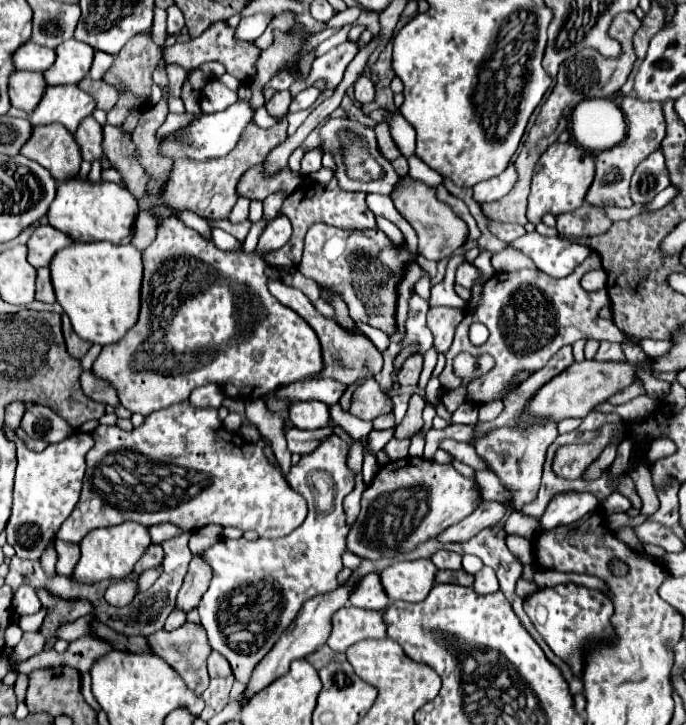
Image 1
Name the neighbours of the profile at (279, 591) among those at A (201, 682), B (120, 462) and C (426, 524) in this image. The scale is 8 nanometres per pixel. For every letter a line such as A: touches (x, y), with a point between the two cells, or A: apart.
A: touches (207, 636)
B: touches (302, 521)
C: touches (346, 537)

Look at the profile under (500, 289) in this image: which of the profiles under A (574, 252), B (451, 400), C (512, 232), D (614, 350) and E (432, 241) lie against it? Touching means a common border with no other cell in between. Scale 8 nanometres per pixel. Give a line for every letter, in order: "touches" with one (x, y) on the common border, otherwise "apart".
A: touches (564, 276)
B: touches (457, 389)
C: apart
D: touches (609, 340)
E: apart

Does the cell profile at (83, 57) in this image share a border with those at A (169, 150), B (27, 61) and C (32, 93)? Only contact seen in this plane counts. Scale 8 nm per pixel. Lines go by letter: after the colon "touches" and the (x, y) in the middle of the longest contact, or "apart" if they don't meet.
A: apart
B: touches (54, 62)
C: touches (45, 80)

